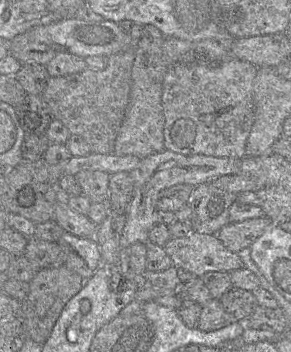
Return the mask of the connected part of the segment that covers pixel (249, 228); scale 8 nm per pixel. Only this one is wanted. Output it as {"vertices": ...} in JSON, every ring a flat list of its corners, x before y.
{"vertices":[[266,216,236,223,229,222,216,235,226,248,239,252,243,248,250,247,271,224,274,223]]}

